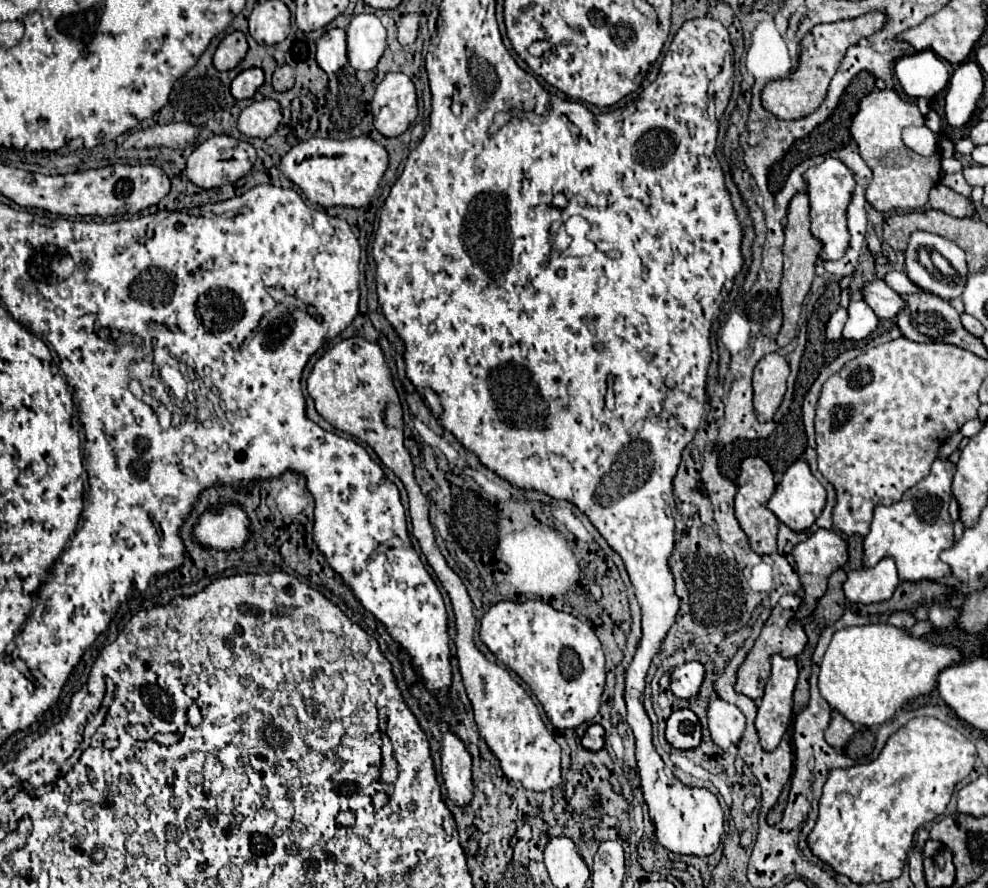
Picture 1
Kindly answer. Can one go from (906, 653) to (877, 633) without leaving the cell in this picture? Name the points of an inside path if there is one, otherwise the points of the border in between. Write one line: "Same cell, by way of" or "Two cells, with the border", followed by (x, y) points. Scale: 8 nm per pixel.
Same cell, by way of (888, 651)

